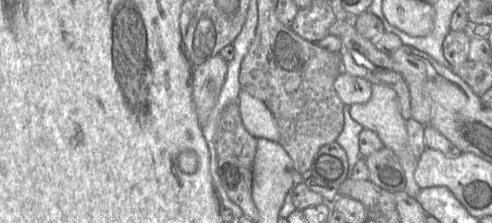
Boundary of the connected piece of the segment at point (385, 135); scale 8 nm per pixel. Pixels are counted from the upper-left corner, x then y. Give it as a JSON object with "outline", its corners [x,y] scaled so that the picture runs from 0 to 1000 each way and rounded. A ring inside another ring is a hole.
{"outline":[[[756,377],[754,439],[740,466],[717,466],[709,475],[709,507],[715,534],[728,547],[742,578],[762,592],[780,659],[801,682],[823,780],[823,857],[846,888],[856,843],[841,807],[841,767],[848,744],[846,709],[829,646],[829,601],[825,578],[825,538],[817,529],[811,484],[811,448],[805,413],[789,386],[774,377]]]}

